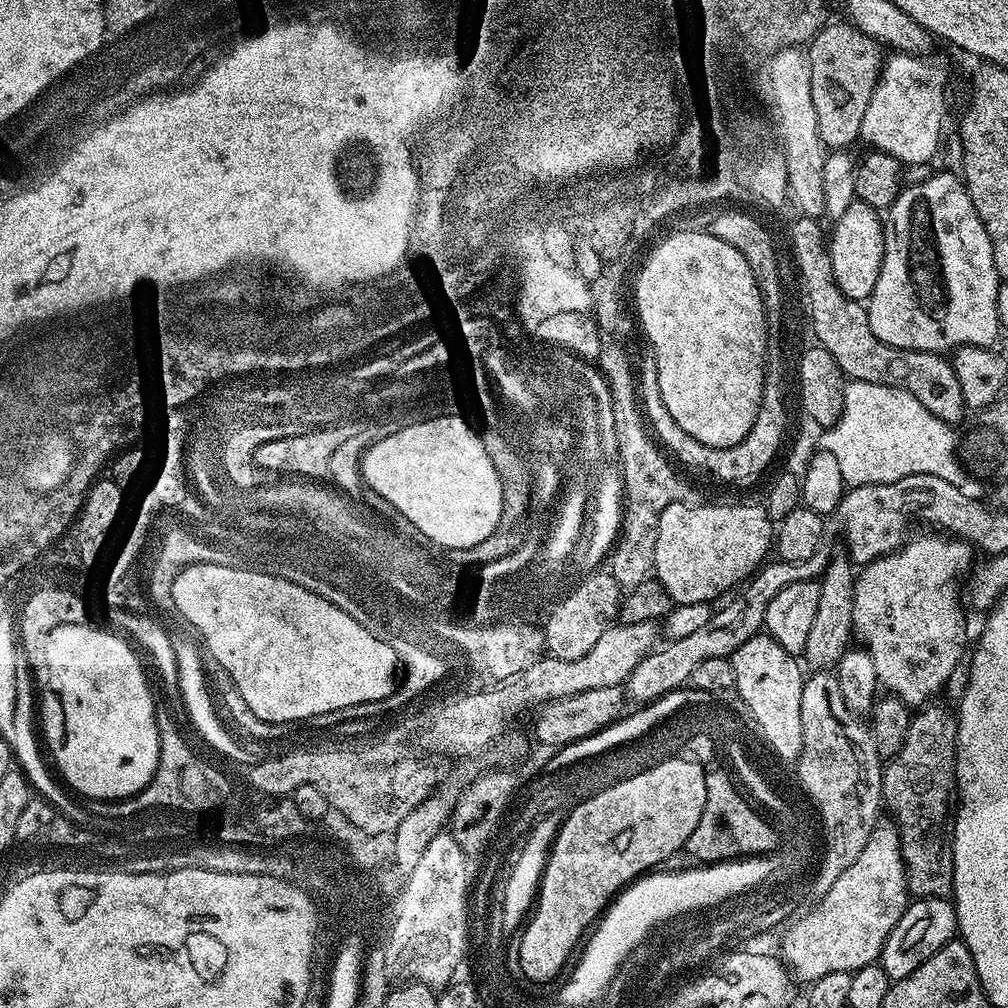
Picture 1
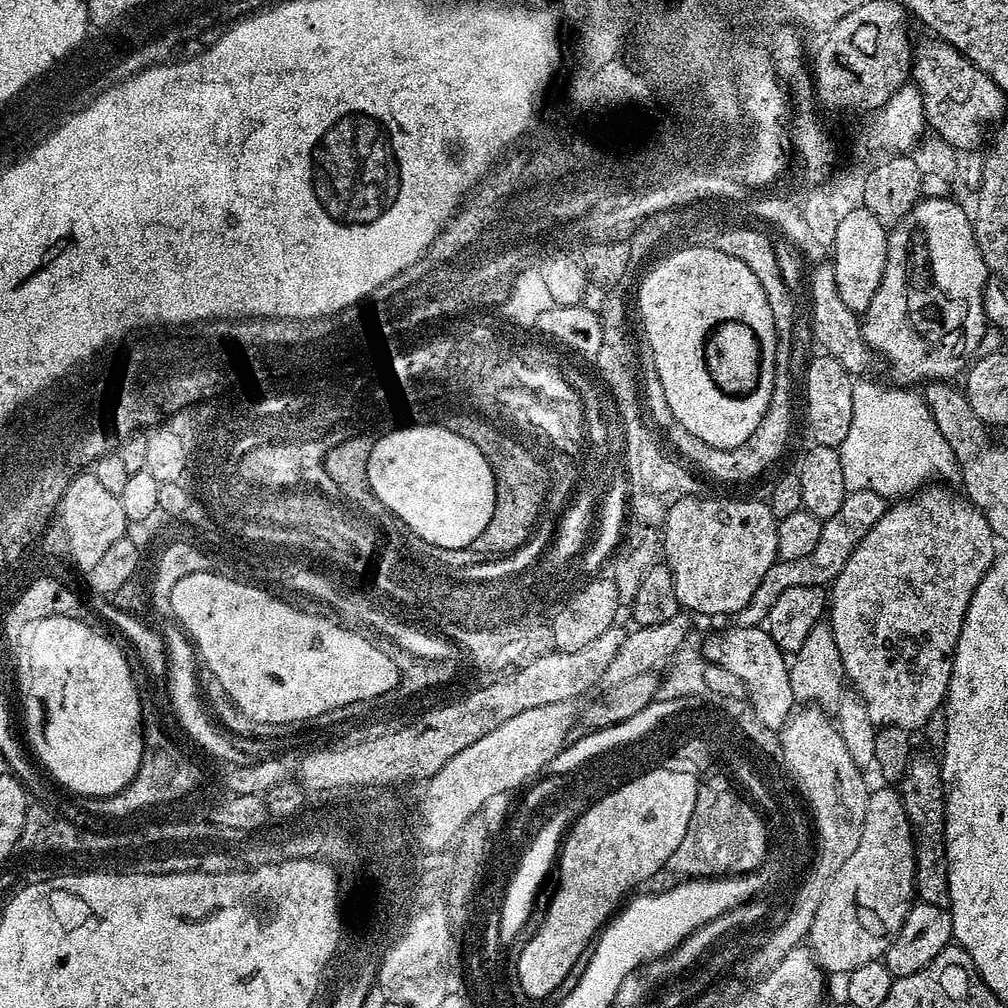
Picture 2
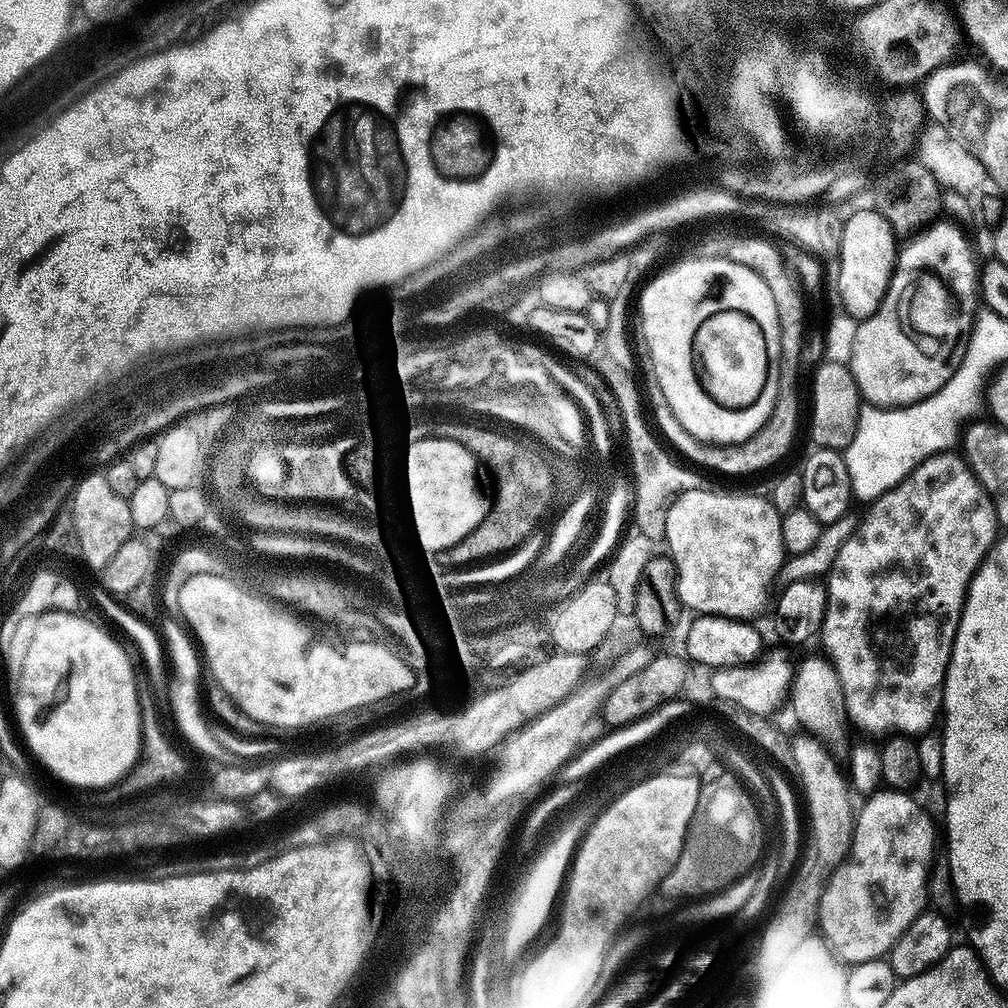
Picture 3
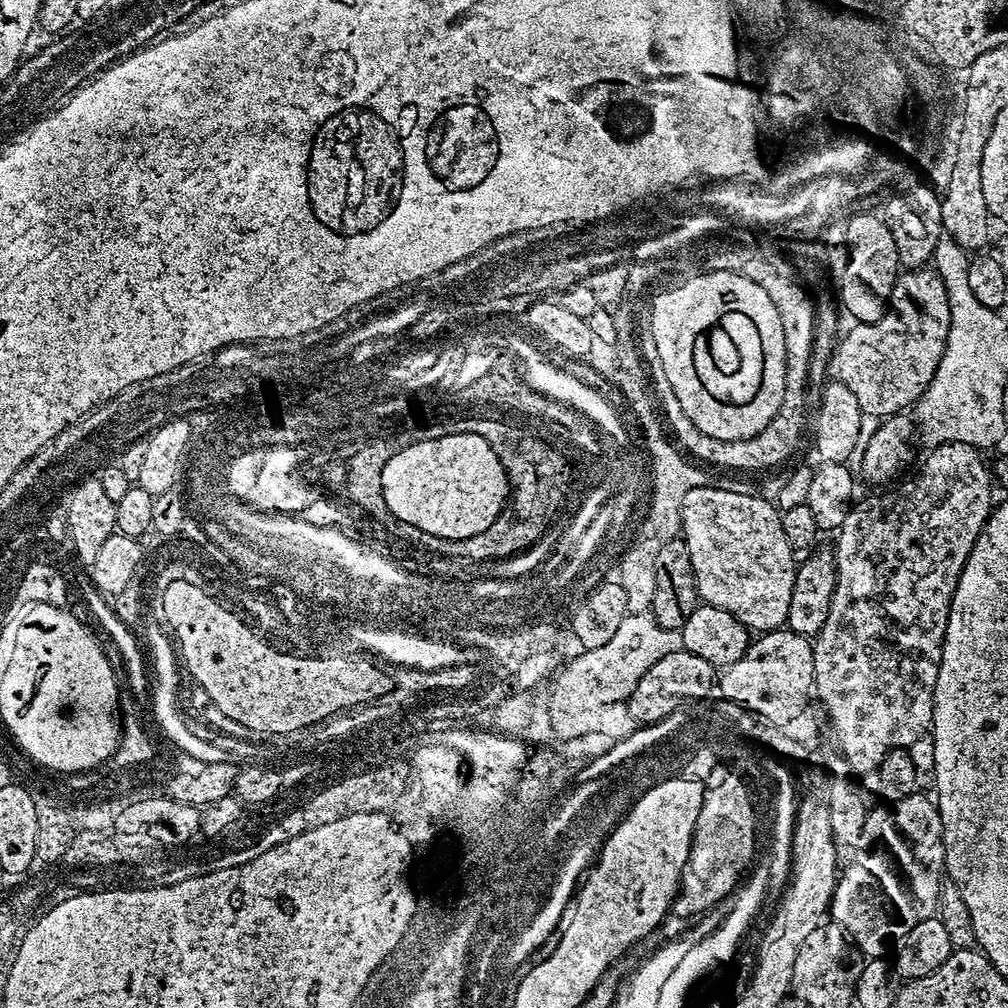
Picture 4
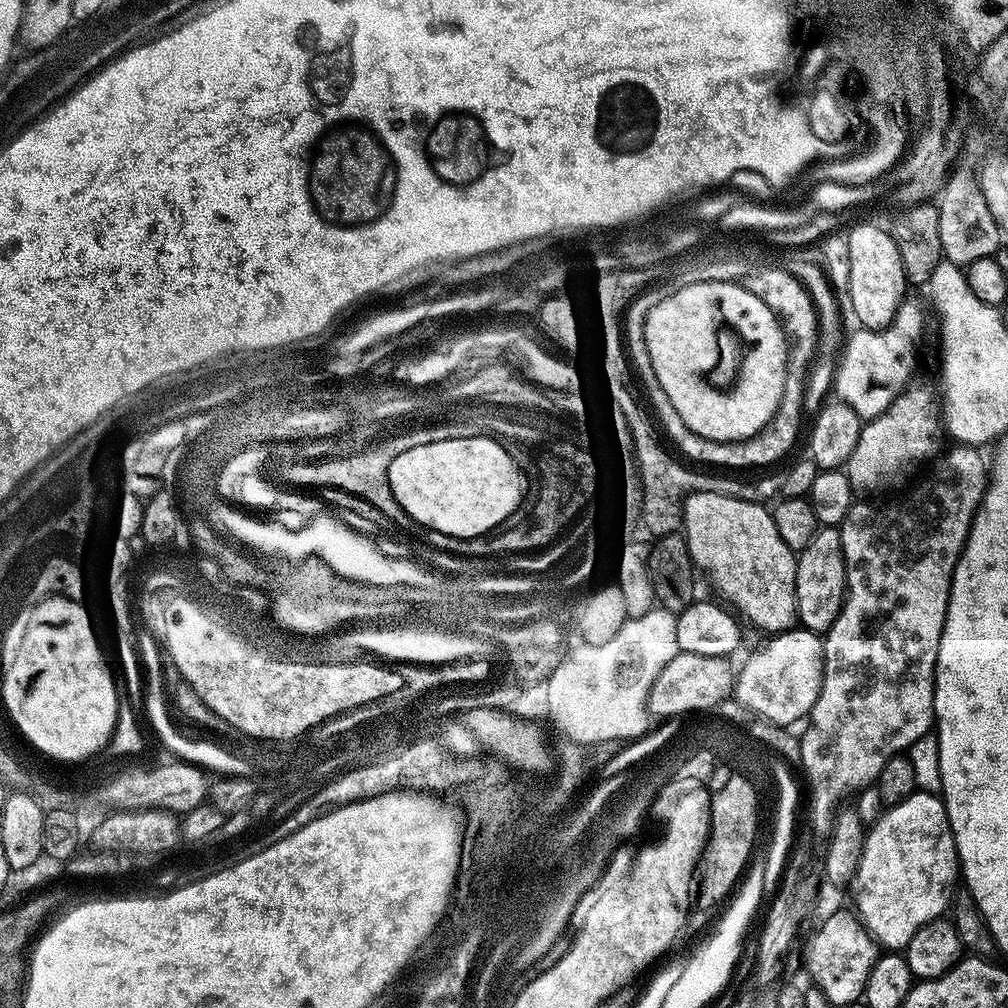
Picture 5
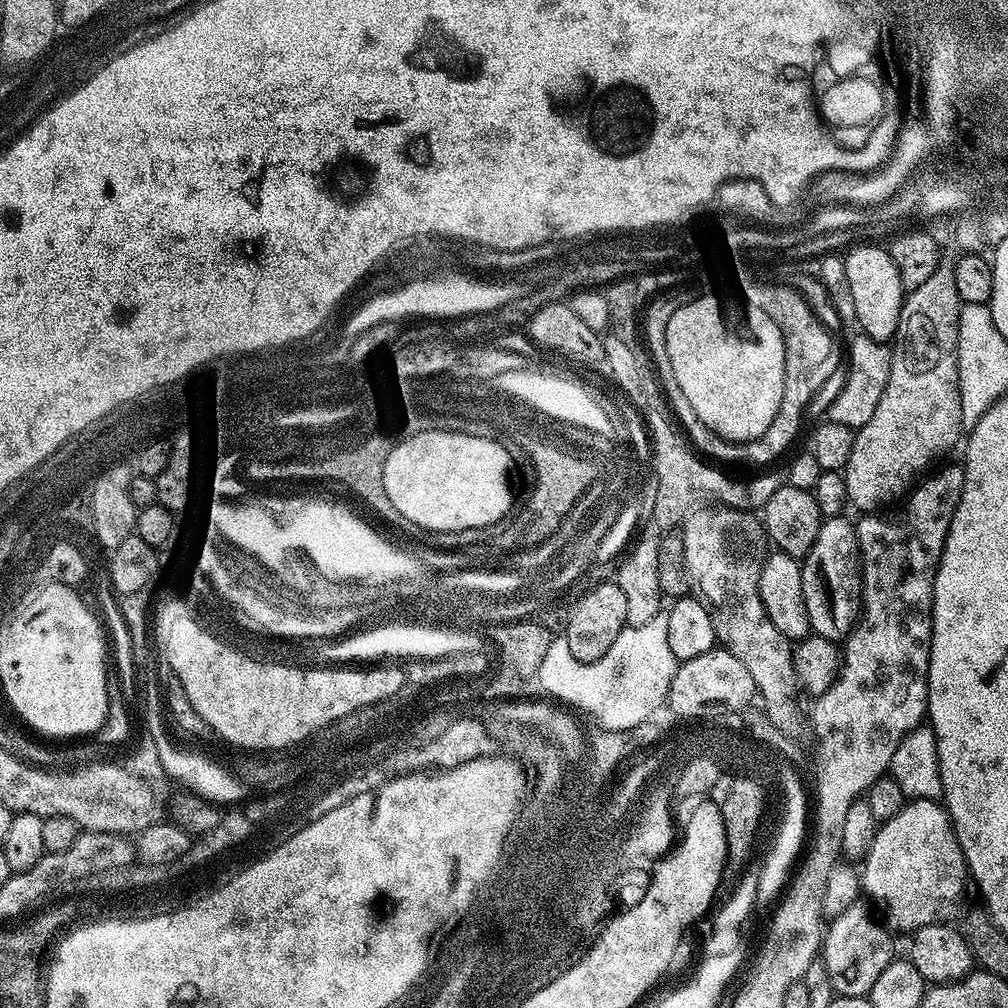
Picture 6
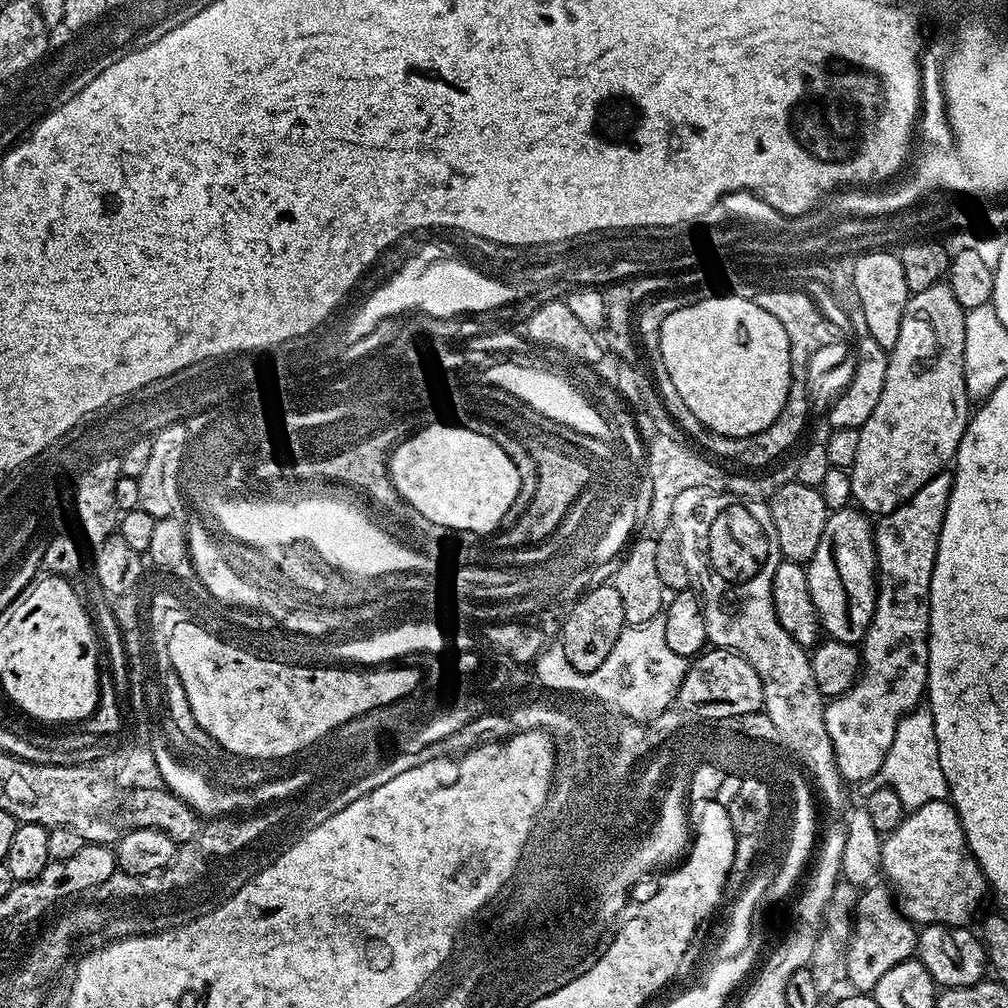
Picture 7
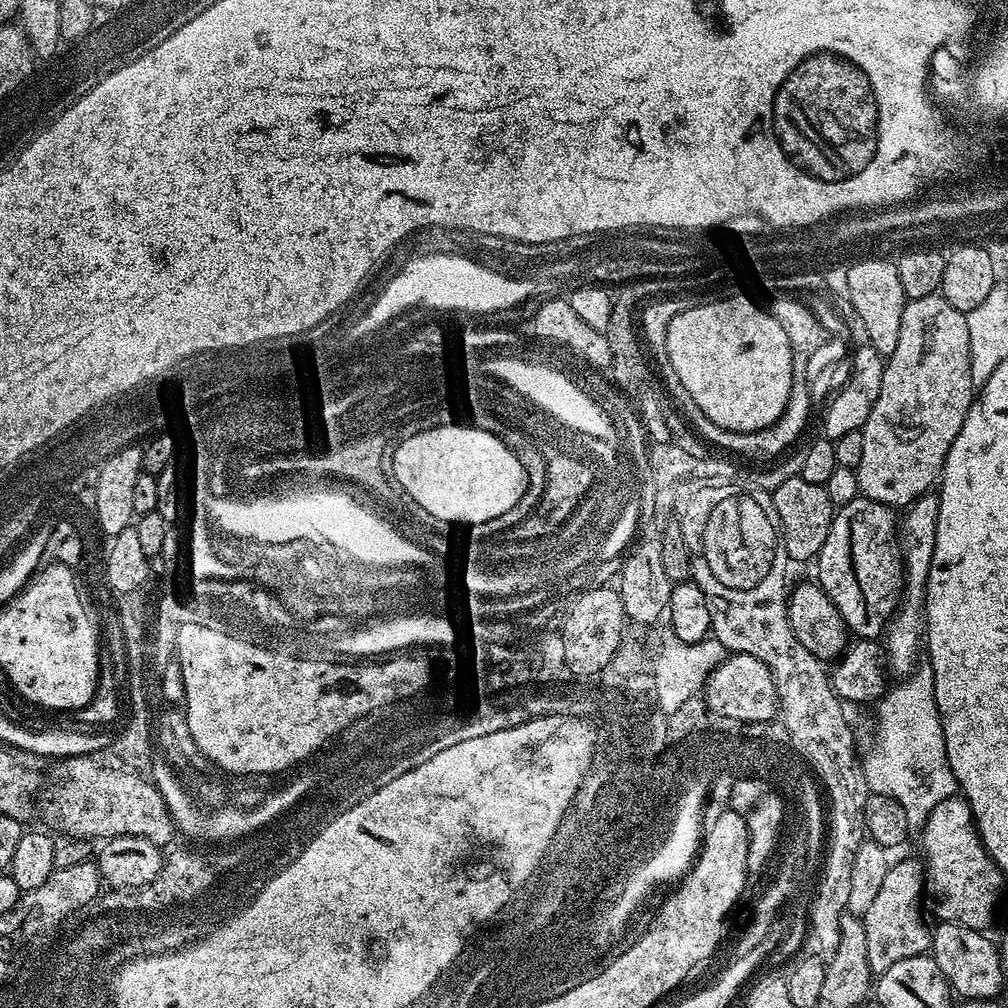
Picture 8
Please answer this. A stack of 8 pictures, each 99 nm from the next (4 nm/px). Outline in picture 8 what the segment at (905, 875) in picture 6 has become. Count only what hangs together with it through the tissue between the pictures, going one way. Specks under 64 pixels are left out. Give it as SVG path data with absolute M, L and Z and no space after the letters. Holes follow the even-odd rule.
M955 794L939 802L919 835L924 847L922 863L926 869L926 892L929 897L932 895L935 919L977 930L987 929L1000 904L1006 878L984 849L967 800Z

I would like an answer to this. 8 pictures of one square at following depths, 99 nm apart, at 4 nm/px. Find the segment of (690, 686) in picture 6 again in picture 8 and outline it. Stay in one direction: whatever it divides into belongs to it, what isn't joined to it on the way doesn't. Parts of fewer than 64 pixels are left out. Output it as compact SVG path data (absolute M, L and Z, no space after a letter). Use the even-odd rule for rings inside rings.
M737 652L720 661L708 673L702 688L702 700L710 711L746 723L766 723L778 716L776 687L770 670L756 656Z

